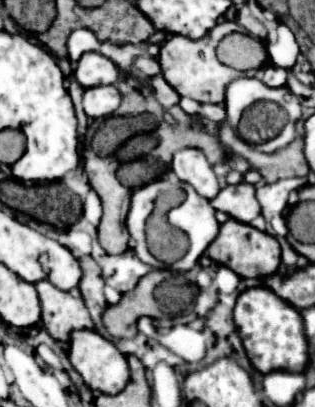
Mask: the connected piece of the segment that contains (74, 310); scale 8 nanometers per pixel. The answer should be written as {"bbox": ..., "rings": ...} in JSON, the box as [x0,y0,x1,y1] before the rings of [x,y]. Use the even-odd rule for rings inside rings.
{"bbox":[35,282,93,342],"rings":[[[51,282],[35,284],[41,300],[41,322],[53,340],[69,342],[73,330],[91,330],[93,320],[78,288],[63,292]]]}

